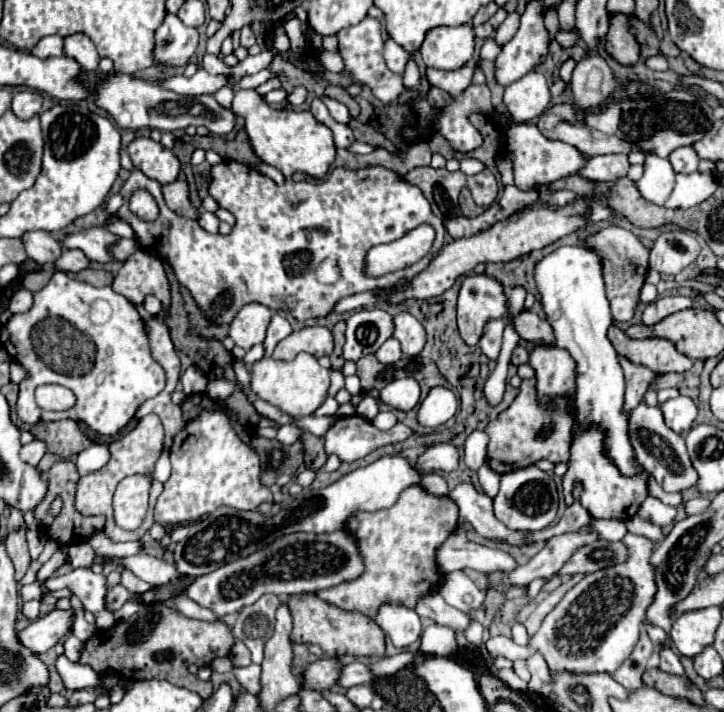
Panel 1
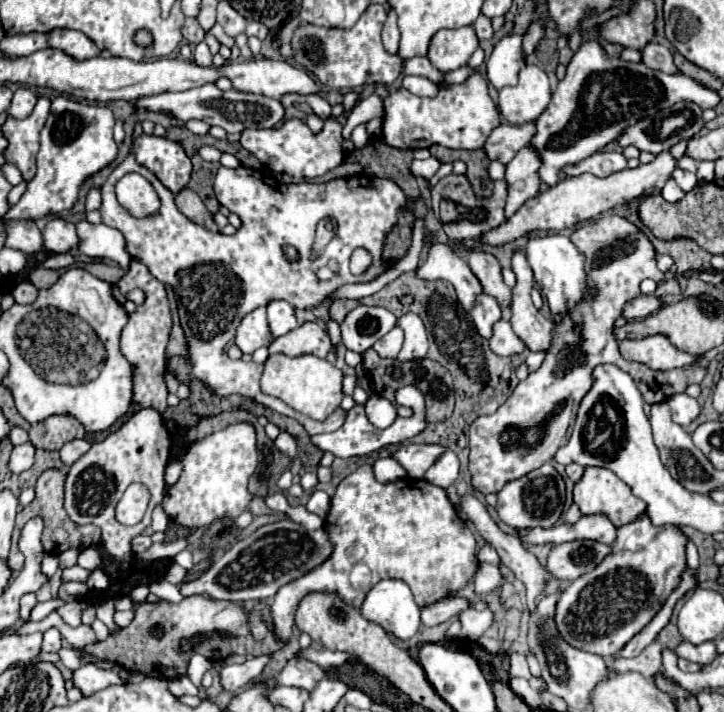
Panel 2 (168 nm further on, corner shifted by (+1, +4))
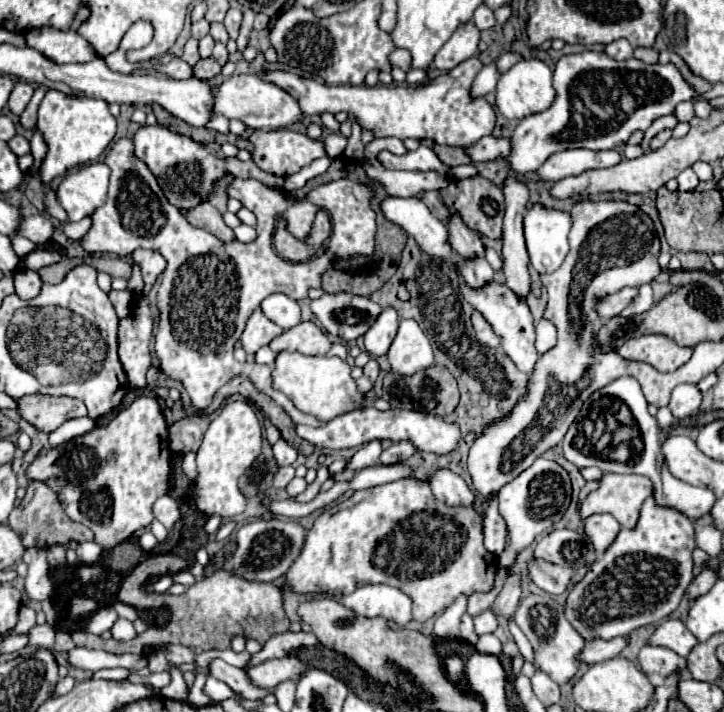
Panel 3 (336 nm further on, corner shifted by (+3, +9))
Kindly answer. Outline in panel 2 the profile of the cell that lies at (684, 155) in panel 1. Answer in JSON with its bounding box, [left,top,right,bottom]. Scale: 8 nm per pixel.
[672,167,698,191]

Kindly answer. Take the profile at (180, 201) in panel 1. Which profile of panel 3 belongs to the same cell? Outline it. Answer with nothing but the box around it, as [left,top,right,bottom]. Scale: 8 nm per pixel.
[186,202,234,242]

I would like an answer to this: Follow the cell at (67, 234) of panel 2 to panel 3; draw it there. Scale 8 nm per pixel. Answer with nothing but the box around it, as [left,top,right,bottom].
[16,214,54,244]

